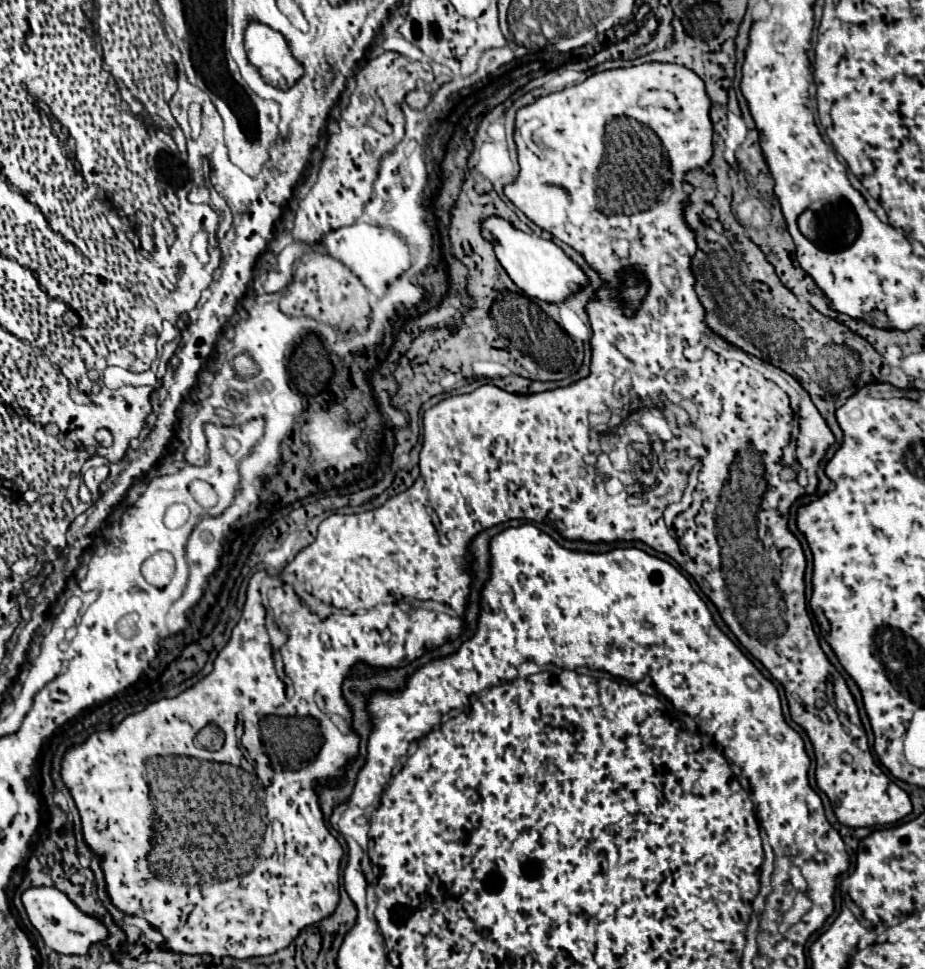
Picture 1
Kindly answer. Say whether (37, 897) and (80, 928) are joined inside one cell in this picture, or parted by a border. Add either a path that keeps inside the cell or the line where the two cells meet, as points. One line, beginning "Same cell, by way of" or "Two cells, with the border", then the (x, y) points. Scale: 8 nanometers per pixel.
Same cell, by way of (57, 911)

